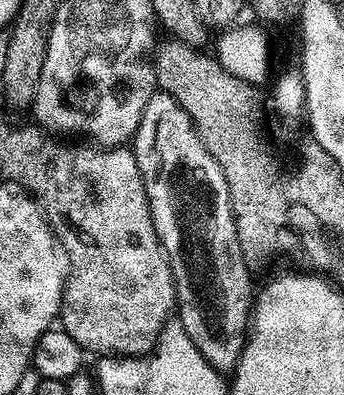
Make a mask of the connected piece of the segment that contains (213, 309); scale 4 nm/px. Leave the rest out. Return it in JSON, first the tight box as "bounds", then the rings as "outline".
{"bounds":[130,90,254,373],"outline":[[[157,90],[146,101],[142,121],[131,140],[130,149],[136,154],[138,169],[144,174],[144,188],[150,205],[154,227],[164,252],[168,254],[170,269],[176,286],[178,322],[186,329],[190,341],[198,345],[198,353],[210,361],[216,370],[228,373],[235,368],[250,330],[250,316],[254,310],[254,286],[248,276],[250,264],[245,259],[232,212],[230,189],[222,173],[222,165],[210,157],[206,145],[198,137],[186,109],[165,91]]]}

